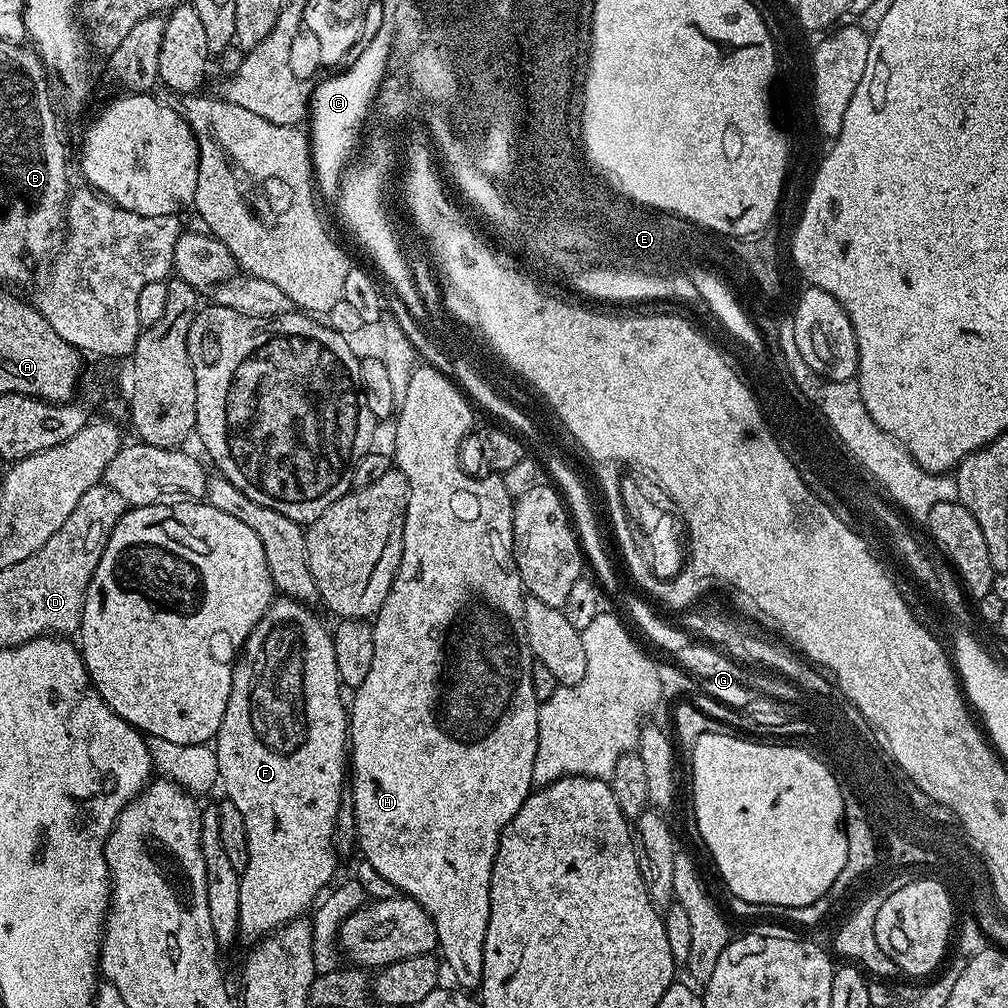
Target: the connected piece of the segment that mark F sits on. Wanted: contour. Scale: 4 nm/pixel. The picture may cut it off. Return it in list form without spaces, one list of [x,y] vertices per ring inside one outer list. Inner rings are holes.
[[[273,599],[266,614],[262,614],[262,618],[249,634],[248,641],[240,649],[236,662],[232,666],[232,685],[230,686],[230,698],[226,702],[226,714],[222,714],[222,728],[218,729],[214,737],[218,780],[221,785],[224,783],[223,795],[231,804],[238,806],[238,810],[242,814],[242,822],[246,822],[248,861],[244,871],[240,873],[240,889],[238,890],[238,922],[241,937],[263,938],[269,932],[281,928],[283,924],[301,919],[305,915],[304,911],[309,907],[308,912],[317,903],[321,893],[333,883],[333,881],[331,882],[332,875],[336,872],[336,859],[338,859],[335,842],[336,819],[342,807],[340,799],[343,796],[345,799],[346,796],[346,753],[350,748],[350,712],[346,707],[346,700],[340,697],[342,683],[335,661],[333,633],[329,626],[327,628],[312,612],[315,611],[309,605],[299,604],[296,600]]]

